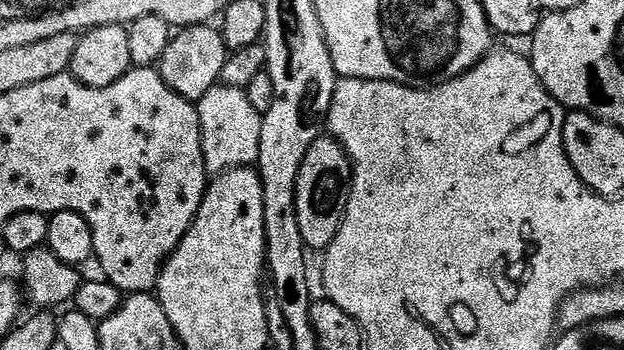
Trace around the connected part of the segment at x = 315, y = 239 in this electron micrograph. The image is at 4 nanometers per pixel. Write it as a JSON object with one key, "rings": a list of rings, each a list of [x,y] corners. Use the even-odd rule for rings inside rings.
{"rings":[[[318,137],[311,149],[307,149],[307,157],[303,157],[303,165],[299,165],[297,192],[295,193],[295,209],[299,217],[299,233],[303,233],[303,241],[310,252],[324,253],[335,241],[339,229],[343,225],[343,217],[349,200],[349,187],[353,183],[353,164],[341,144],[332,137]]]}

